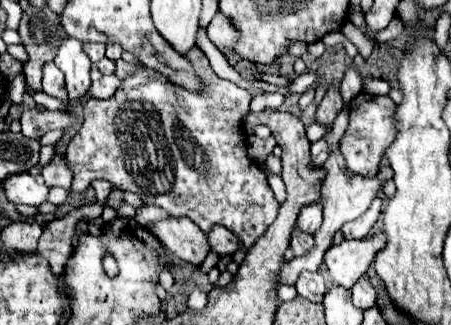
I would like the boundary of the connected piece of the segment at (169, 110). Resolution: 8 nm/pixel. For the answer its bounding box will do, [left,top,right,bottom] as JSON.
[65,46,279,264]

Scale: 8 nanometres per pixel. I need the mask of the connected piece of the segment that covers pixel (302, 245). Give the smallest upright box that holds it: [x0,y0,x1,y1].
[291,226,313,256]

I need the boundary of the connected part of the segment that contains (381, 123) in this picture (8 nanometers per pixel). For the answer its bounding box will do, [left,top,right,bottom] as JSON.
[339,92,395,178]

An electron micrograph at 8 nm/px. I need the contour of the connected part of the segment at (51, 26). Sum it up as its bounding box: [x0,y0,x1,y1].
[19,6,67,92]

